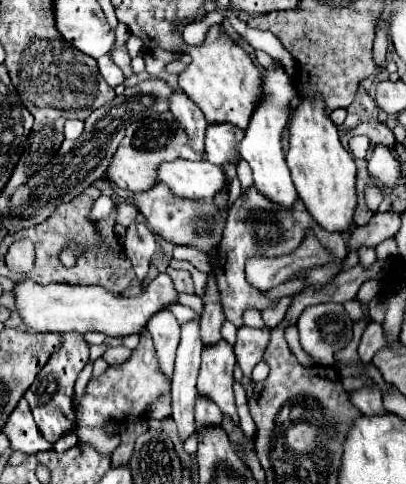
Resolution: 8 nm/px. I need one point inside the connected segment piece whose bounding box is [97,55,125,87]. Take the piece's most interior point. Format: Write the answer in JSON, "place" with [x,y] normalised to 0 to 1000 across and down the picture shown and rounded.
{"place":[273,151]}

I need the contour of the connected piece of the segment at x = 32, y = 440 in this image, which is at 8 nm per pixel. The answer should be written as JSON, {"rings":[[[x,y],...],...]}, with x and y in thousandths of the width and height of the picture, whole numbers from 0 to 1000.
{"rings":[[[52,824],[52,833],[42,833],[42,841],[32,845],[32,857],[22,857],[7,895],[17,899],[32,932],[91,936],[91,932],[116,932],[131,924],[101,903],[62,824]]]}

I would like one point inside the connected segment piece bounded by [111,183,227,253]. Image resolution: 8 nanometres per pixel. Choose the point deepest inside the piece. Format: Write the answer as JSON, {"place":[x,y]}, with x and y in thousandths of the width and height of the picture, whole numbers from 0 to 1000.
{"place":[443,457]}

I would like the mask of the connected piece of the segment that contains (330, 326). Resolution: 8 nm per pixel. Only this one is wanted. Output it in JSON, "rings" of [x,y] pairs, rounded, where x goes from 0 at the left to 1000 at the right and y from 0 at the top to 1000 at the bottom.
{"rings":[[[835,626],[766,630],[732,663],[741,713],[781,754],[820,754],[820,729],[869,696],[865,671],[869,663]]]}

